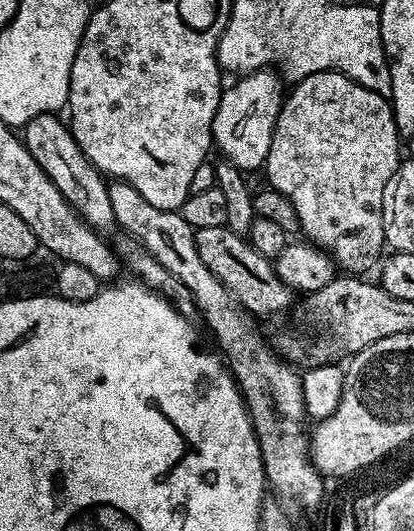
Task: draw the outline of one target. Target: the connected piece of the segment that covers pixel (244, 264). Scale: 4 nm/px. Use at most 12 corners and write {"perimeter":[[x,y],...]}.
{"perimeter":[[226,225],[195,230],[206,267],[256,317],[294,292]]}

